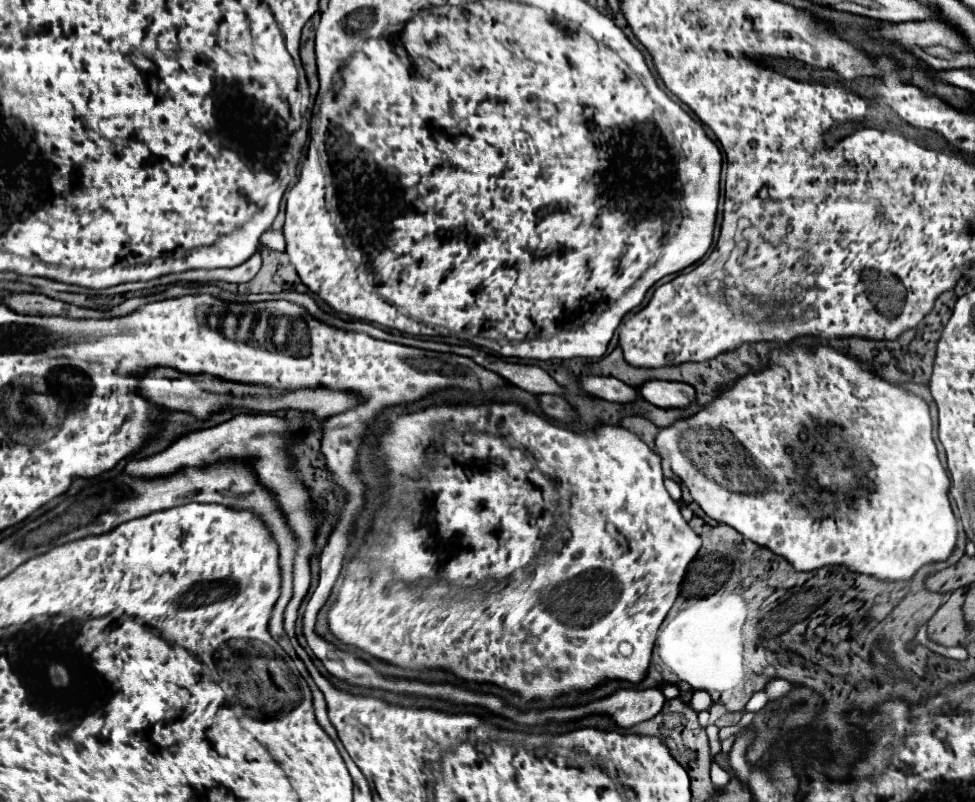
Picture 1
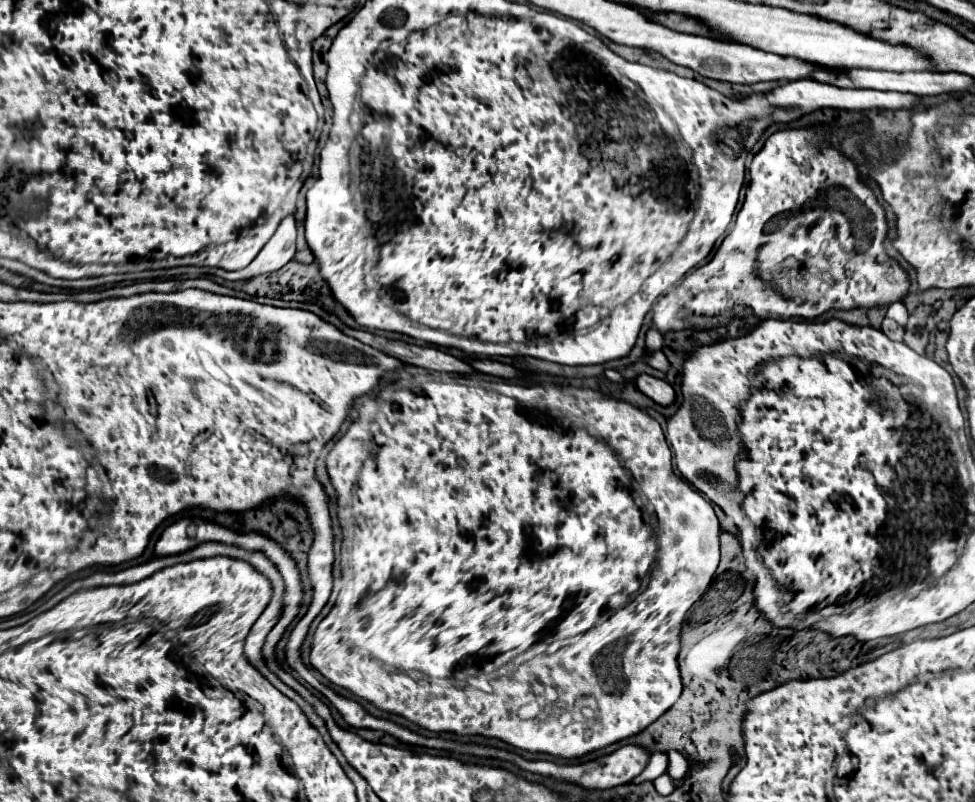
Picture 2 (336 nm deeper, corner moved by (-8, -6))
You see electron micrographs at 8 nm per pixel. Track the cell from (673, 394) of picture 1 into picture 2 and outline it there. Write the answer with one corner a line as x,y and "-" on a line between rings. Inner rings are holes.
642,374
636,378
636,386
640,388
640,392
644,392
648,398
652,398
660,406
670,406
674,400
674,388
666,380

